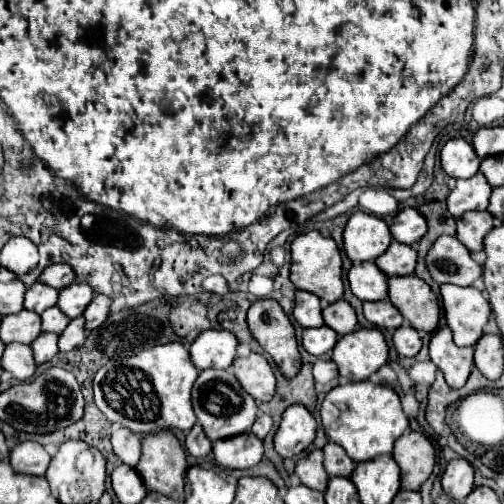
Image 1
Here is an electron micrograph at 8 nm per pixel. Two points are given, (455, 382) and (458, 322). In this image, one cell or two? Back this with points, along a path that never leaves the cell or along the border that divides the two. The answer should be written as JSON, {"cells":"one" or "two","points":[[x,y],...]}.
{"cells":"two","points":[[447,326],[452,330],[454,343],[456,343],[458,347],[473,347]]}

